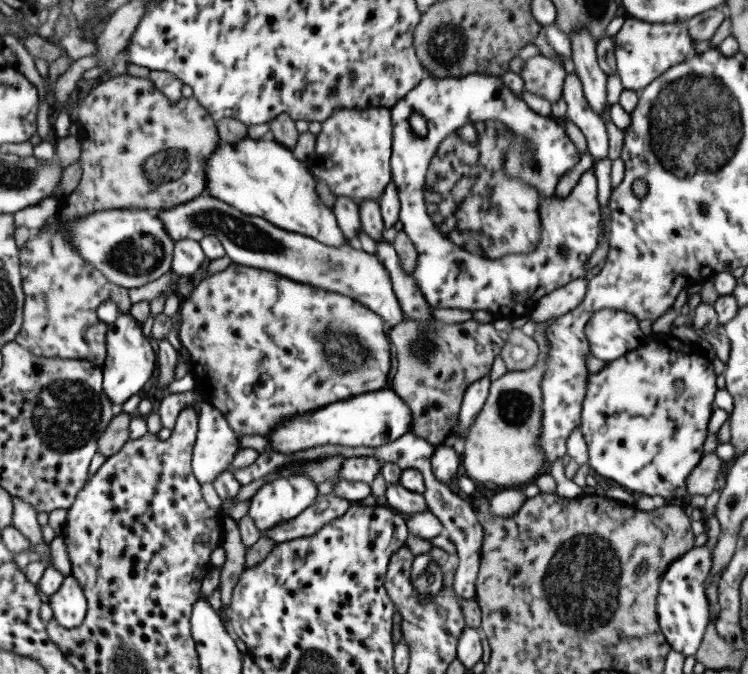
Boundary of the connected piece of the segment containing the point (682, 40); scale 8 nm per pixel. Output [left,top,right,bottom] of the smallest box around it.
[615,17,694,91]

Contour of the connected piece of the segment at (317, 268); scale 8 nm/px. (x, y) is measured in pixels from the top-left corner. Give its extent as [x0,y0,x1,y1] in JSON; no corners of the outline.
[154,193,404,330]

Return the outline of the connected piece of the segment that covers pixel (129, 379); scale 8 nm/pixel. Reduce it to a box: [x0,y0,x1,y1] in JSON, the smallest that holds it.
[103,311,157,409]

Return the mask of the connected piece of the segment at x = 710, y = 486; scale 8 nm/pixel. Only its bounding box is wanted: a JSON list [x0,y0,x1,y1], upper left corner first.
[686,452,723,496]

